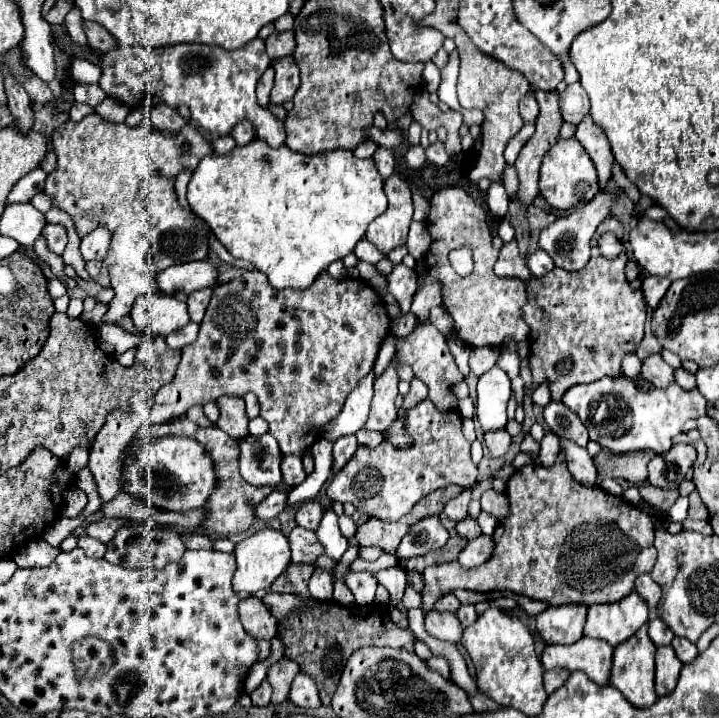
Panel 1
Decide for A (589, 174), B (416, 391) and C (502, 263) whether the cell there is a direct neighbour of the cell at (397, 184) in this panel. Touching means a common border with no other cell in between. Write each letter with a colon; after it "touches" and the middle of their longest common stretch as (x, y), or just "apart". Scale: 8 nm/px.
A: apart
B: apart
C: apart

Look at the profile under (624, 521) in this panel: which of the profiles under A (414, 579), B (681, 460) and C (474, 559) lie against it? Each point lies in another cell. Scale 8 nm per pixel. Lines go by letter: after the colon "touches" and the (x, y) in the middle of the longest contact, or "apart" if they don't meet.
A: touches (424, 583)
B: apart
C: touches (481, 564)

